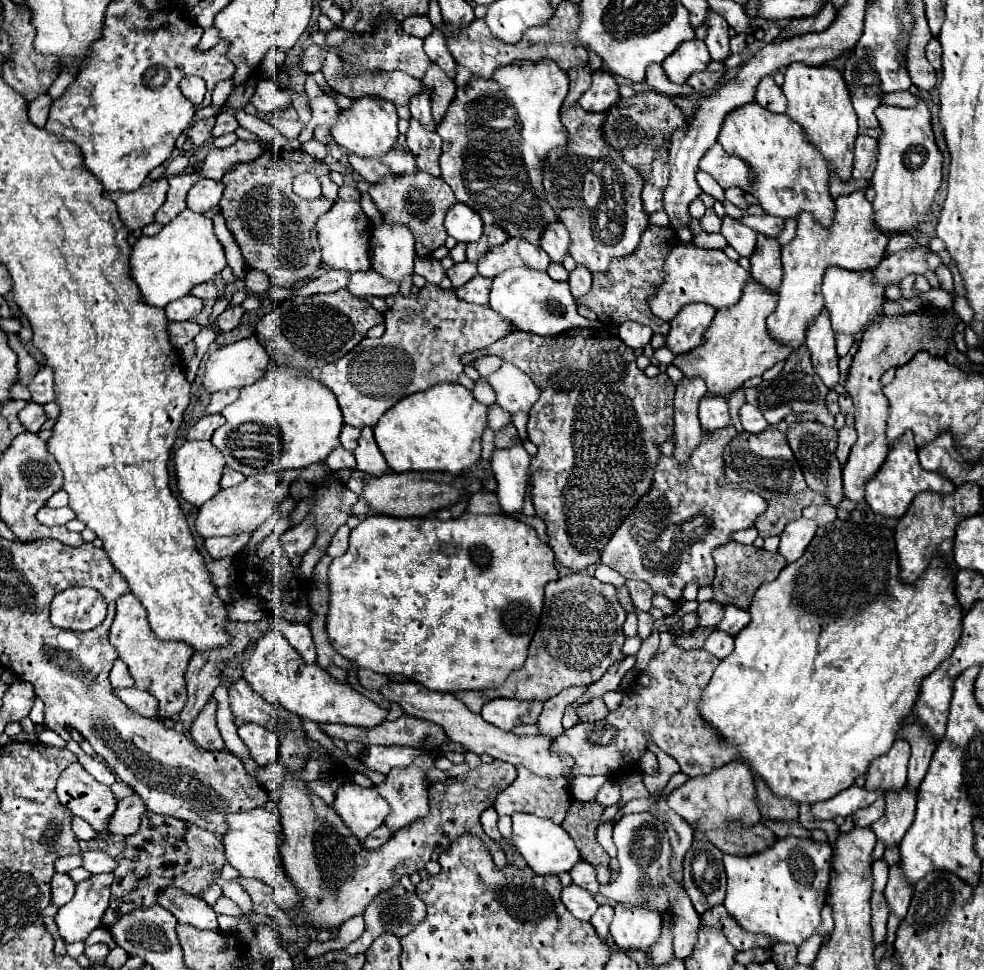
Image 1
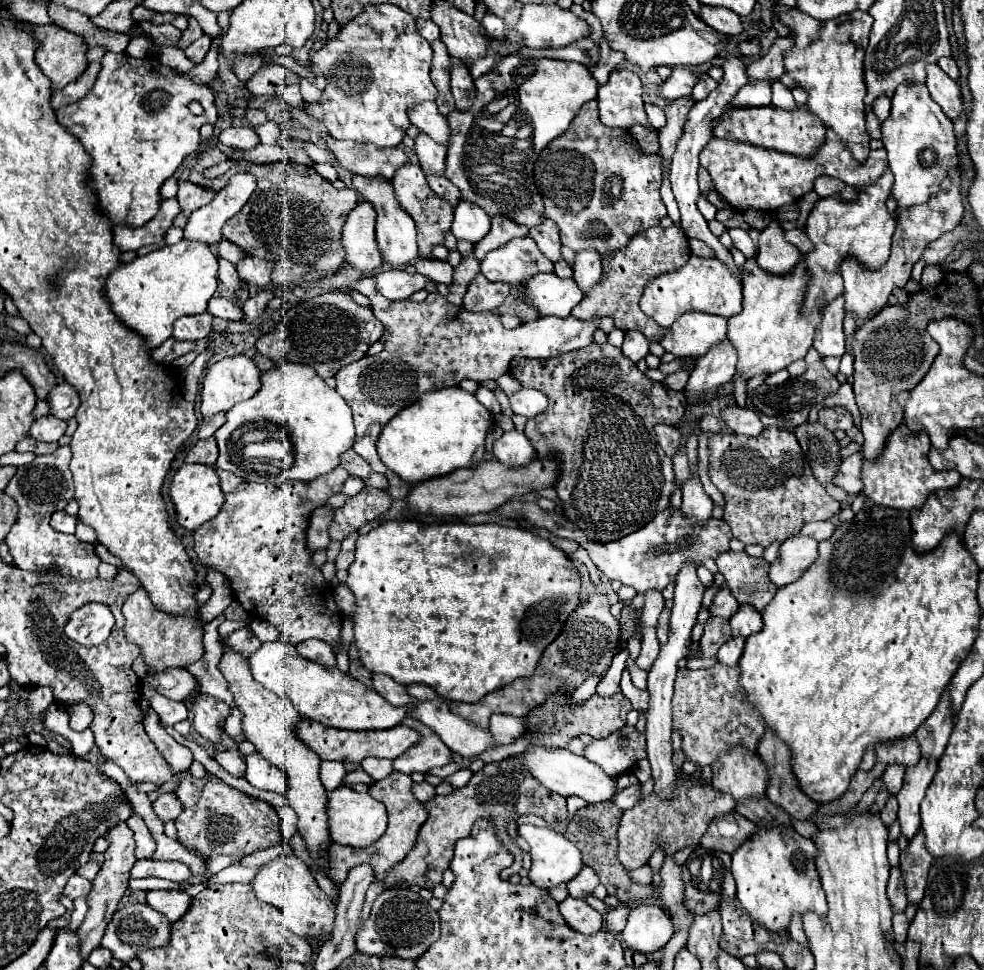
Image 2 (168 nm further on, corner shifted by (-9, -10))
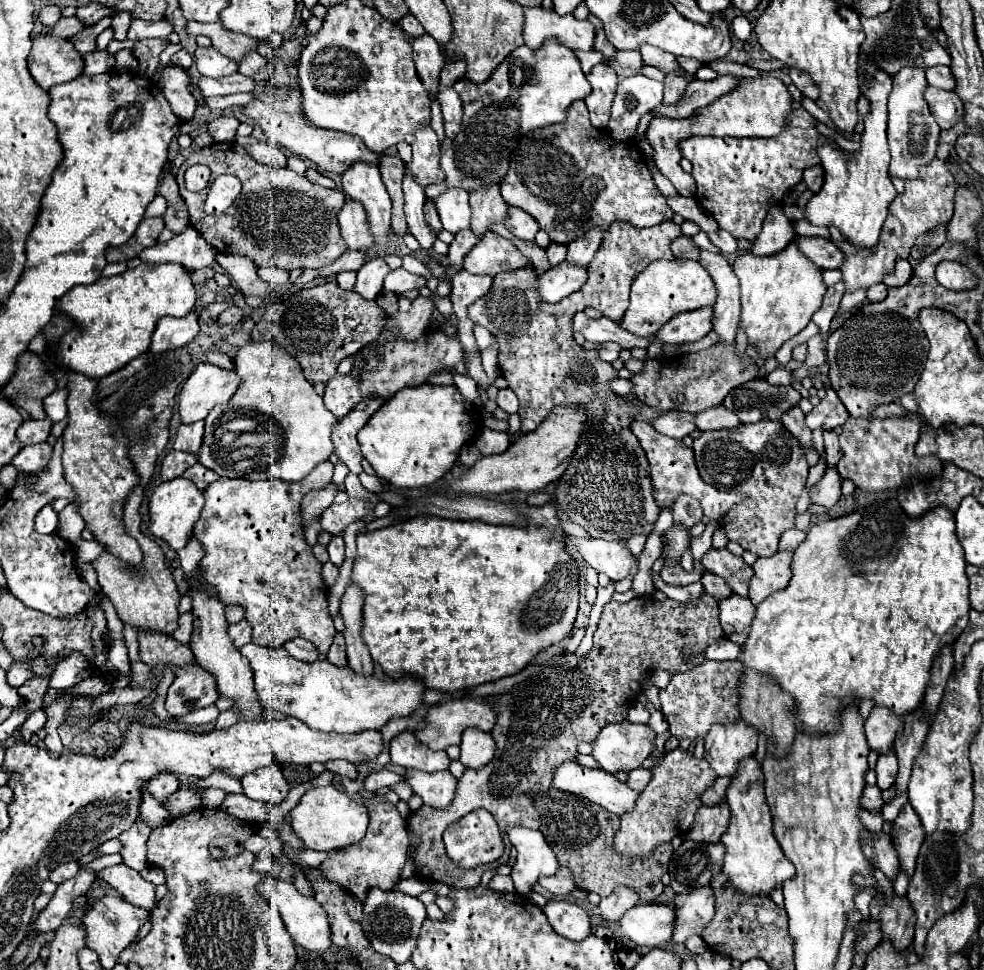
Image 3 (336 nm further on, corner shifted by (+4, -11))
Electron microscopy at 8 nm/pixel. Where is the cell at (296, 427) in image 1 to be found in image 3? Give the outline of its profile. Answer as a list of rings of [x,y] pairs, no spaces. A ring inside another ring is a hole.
[[[273,341],[265,343],[247,343],[239,349],[235,357],[235,371],[241,377],[237,393],[225,407],[215,407],[205,419],[205,435],[199,451],[199,463],[207,469],[213,469],[221,477],[245,477],[245,479],[283,479],[283,481],[301,481],[307,477],[319,463],[327,461],[333,453],[331,433],[337,425],[337,417],[323,405],[323,399],[315,393],[313,385],[305,379],[301,365],[289,353],[285,353]],[[225,411],[253,411],[265,415],[267,431],[277,427],[277,433],[271,433],[273,441],[265,451],[259,451],[257,457],[229,457],[229,453],[213,451],[213,433],[219,425],[219,419]]]

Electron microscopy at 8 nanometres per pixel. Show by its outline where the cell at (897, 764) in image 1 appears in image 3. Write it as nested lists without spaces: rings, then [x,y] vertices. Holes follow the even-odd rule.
[[[873,707],[869,719],[865,721],[865,737],[869,749],[877,753],[889,753],[895,739],[903,733],[903,719],[893,715],[885,707]]]

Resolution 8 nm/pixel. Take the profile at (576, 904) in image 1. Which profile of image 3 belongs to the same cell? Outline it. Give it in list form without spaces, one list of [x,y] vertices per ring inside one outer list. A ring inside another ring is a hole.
[[[547,901],[543,907],[551,927],[565,939],[583,941],[591,933],[589,915],[583,907],[569,901]]]

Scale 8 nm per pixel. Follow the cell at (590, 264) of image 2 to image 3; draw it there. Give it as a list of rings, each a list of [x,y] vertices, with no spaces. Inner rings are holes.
[[[591,229],[589,233],[585,233],[585,237],[571,241],[569,249],[567,249],[567,261],[573,265],[585,265],[587,267],[601,245],[601,239],[603,239],[601,231]]]

